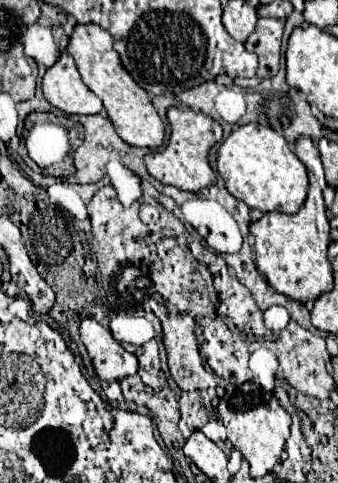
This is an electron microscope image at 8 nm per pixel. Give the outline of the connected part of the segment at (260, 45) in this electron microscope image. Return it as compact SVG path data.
M259 18L255 32L247 38L245 48L259 56L257 68L259 78L273 78L279 72L281 36L283 36L283 20Z

